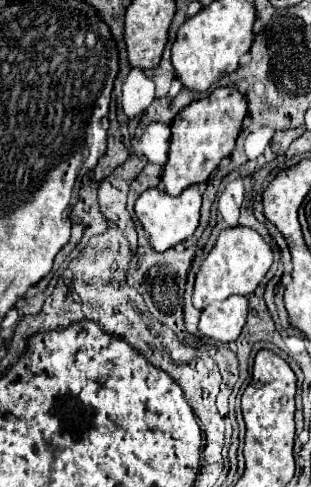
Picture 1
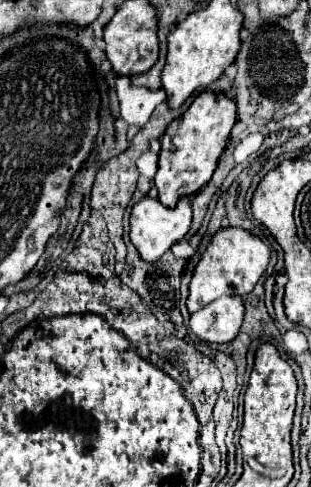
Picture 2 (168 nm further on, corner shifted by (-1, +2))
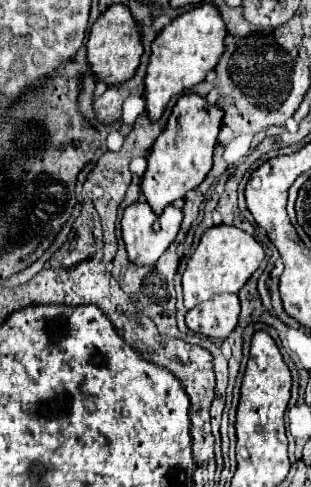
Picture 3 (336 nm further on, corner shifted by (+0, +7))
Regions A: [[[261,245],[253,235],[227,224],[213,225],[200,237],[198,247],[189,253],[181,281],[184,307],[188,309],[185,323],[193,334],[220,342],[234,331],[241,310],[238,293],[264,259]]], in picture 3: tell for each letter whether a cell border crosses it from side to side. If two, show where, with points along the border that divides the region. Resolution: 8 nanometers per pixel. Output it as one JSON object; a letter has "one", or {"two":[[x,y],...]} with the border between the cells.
{"A":{"two":[[237,294],[221,292],[211,295],[206,299],[200,300],[188,310]]}}

